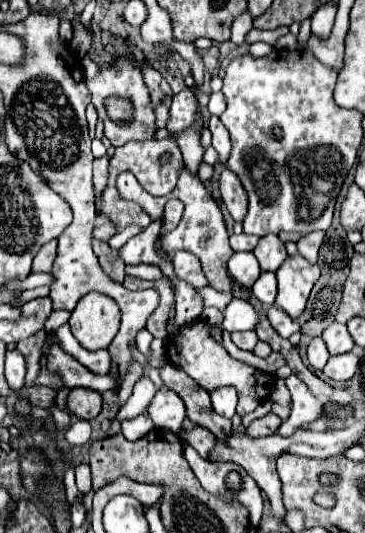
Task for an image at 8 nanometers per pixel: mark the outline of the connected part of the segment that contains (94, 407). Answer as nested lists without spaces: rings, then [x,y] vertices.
[[[72,388],[68,396],[68,410],[82,420],[92,420],[102,410],[102,396],[96,390]]]

